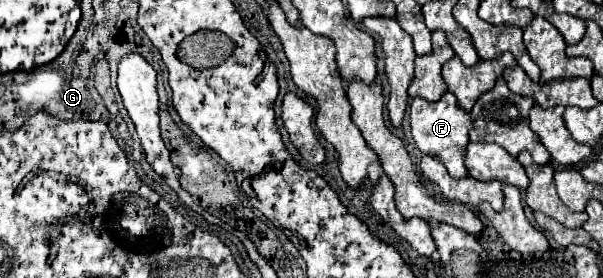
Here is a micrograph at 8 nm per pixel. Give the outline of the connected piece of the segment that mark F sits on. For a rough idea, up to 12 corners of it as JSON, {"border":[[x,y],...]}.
{"border":[[454,94],[412,100],[416,148],[438,156],[452,178],[468,176],[472,128]]}

